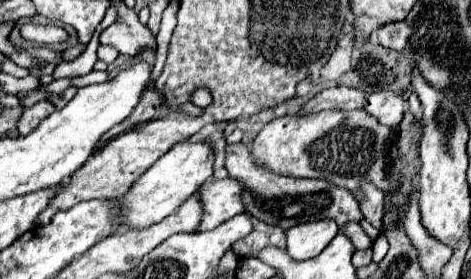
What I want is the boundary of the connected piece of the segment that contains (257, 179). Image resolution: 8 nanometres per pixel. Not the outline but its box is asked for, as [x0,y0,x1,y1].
[224,143,364,231]

